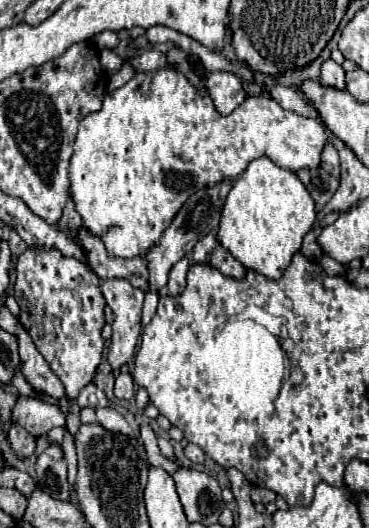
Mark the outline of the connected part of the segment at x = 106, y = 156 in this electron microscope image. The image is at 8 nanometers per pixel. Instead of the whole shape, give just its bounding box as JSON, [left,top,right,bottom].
[70,68,326,256]

